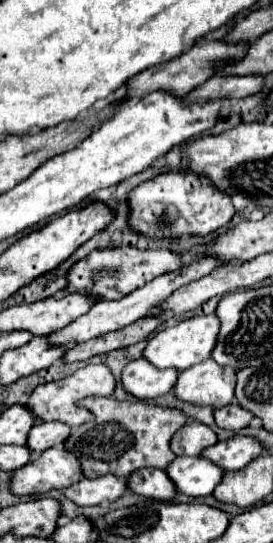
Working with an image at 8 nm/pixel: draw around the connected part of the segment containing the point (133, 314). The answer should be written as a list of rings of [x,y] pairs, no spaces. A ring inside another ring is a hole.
[[[208,255],[208,259],[192,259],[188,265],[184,265],[180,271],[170,271],[168,275],[158,275],[156,279],[152,279],[152,283],[146,283],[144,287],[128,293],[124,299],[118,299],[118,301],[100,301],[96,303],[88,313],[84,313],[82,317],[78,317],[76,321],[72,321],[68,327],[56,331],[50,335],[50,343],[52,345],[70,345],[70,343],[82,343],[82,341],[88,341],[92,337],[98,337],[98,335],[104,335],[104,333],[110,333],[110,331],[116,331],[120,327],[126,327],[138,319],[142,319],[144,315],[148,315],[154,307],[158,307],[160,303],[164,303],[164,299],[168,299],[176,289],[188,285],[190,281],[196,281],[204,275],[208,275],[212,269],[216,269],[218,265],[224,265],[220,263],[220,259],[212,259],[212,255]]]

